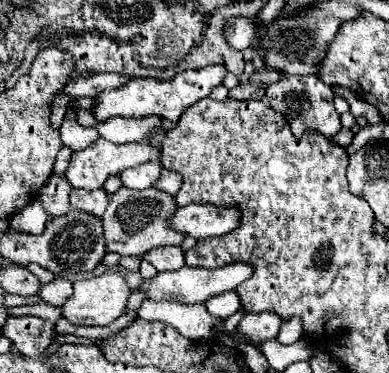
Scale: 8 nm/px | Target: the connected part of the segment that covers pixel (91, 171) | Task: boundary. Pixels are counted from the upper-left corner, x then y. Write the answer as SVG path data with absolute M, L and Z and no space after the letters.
M99 138L97 142L93 142L91 146L87 146L85 150L79 150L79 152L73 152L71 156L71 162L65 170L65 178L71 182L73 188L85 188L85 190L97 190L105 184L105 180L113 174L121 174L125 168L133 168L133 166L139 166L139 164L145 164L153 158L159 156L159 150L145 144L145 142L139 142L139 144L113 144L113 142L107 142L103 138Z

